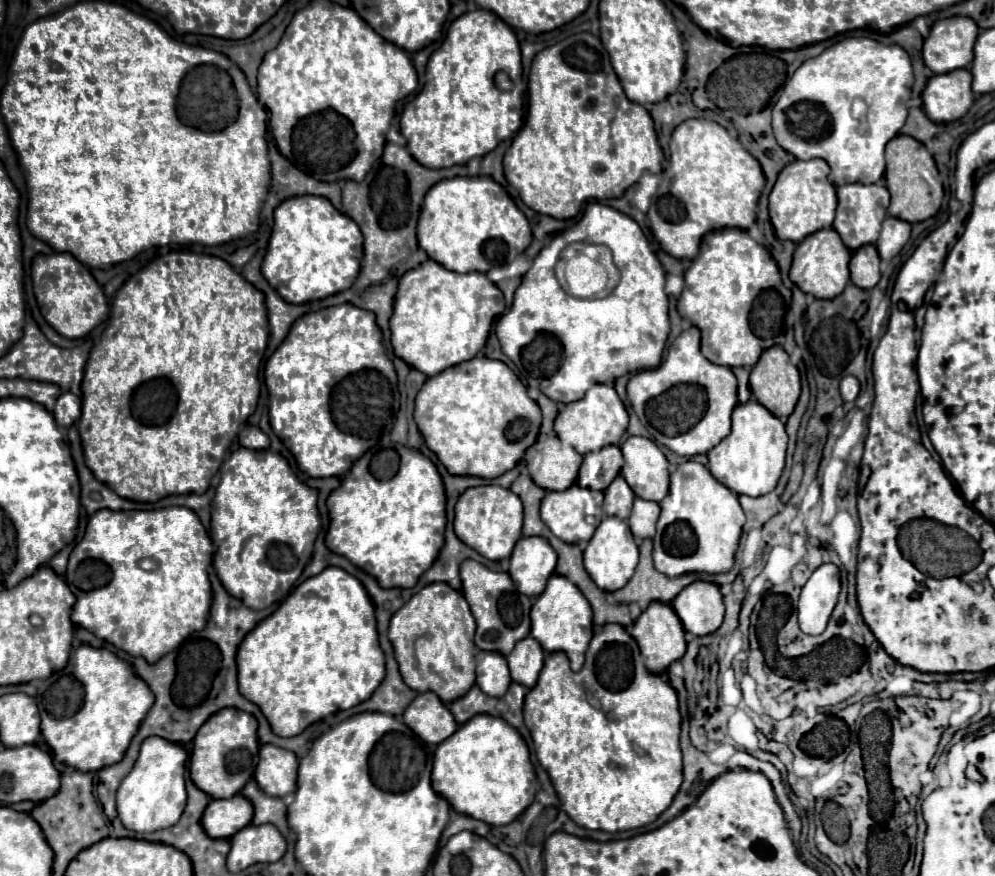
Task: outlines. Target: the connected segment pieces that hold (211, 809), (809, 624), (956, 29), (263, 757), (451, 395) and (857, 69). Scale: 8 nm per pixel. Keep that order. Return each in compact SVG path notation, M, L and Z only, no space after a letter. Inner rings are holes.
M237 794L227 800L211 800L203 812L201 826L209 838L231 838L241 828L249 826L253 806L245 796Z
M821 564L805 582L797 604L799 628L805 634L821 634L827 628L839 588L839 568L835 564Z
M945 18L931 28L931 36L923 44L923 62L935 74L967 68L973 60L973 44L977 24L971 18Z
M263 744L255 768L255 780L265 794L283 798L297 790L297 764L293 752L273 744Z
M477 356L473 360L451 366L433 378L427 378L415 398L415 422L427 448L437 454L439 462L447 468L449 474L491 480L509 472L523 458L525 450L535 444L541 428L541 410L537 402L529 398L527 388L507 364Z
M845 38L823 54L809 58L783 86L773 106L773 134L783 150L797 160L823 158L831 166L831 182L843 184L875 184L885 174L885 144L895 138L907 118L907 100L911 98L913 70L907 52L901 46L885 46L871 38ZM855 98L867 104L867 132L859 132L859 122L851 114L851 102Z

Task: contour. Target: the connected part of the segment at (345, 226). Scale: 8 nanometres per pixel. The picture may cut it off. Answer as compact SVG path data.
M295 196L285 202L281 202L275 208L275 224L269 238L267 254L261 266L261 272L265 280L271 284L271 288L291 304L305 304L311 300L321 300L331 294L337 294L341 290L351 288L359 264L363 256L363 236L357 224L349 220L349 216L341 214L333 208L333 204L327 198L321 196Z

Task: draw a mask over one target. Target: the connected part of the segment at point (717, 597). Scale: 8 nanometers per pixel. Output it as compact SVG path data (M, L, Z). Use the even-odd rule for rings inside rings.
M701 580L689 584L677 594L673 600L673 610L679 616L685 632L695 636L715 632L721 626L725 614L719 586Z

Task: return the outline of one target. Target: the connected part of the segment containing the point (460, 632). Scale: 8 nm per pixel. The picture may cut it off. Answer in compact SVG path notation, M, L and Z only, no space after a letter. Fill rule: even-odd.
M441 582L429 584L423 590L419 590L405 606L401 606L393 614L389 626L389 640L395 648L395 658L399 662L399 670L405 684L409 684L409 688L413 688L415 692L435 692L443 704L449 704L465 696L465 692L469 692L469 688L475 684L473 634L475 634L475 618L461 592Z

